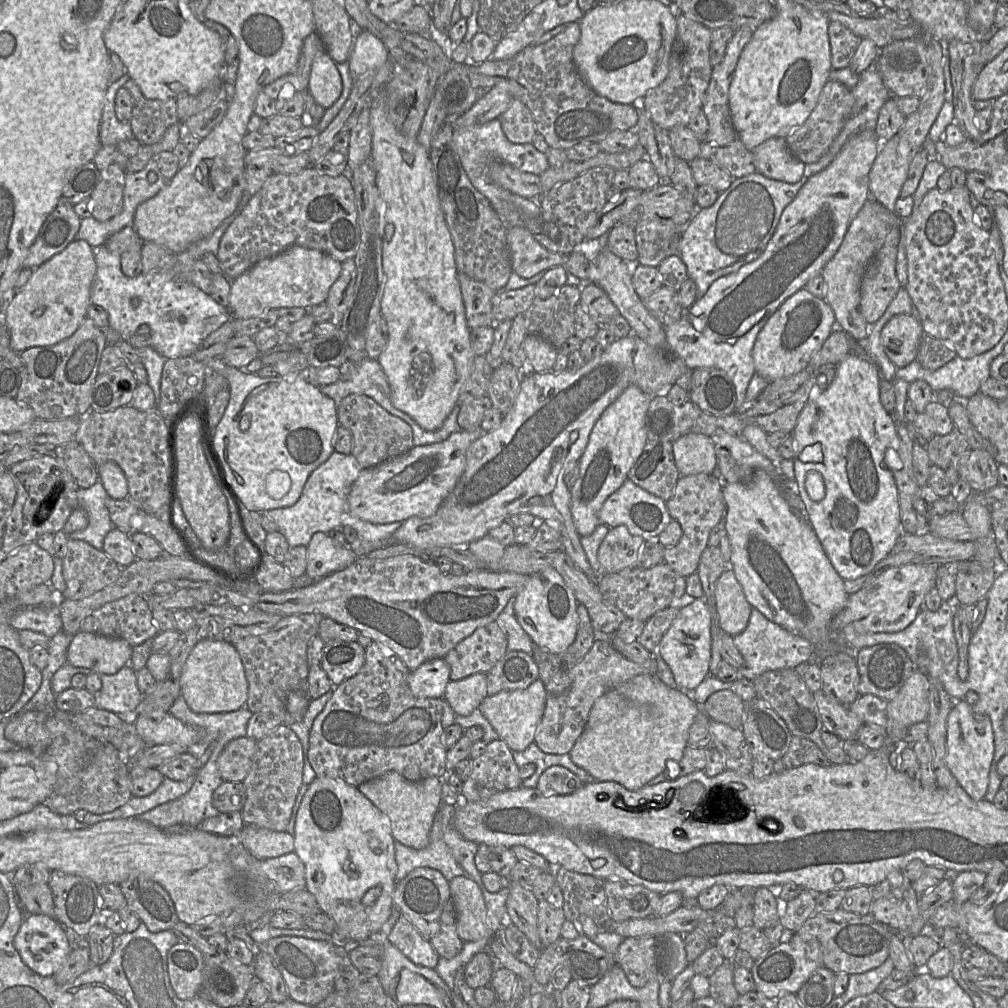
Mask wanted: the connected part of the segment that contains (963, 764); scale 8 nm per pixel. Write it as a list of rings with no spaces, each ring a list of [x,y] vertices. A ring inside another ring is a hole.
[[[961,699],[949,713],[946,744],[945,763],[959,785],[973,800],[985,799],[994,757],[994,733],[990,717],[975,713],[972,706]]]

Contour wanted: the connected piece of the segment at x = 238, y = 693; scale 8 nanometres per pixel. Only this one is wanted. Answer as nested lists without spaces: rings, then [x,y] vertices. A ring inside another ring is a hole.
[[[200,640],[191,651],[180,679],[181,694],[195,713],[226,713],[243,708],[248,698],[248,682],[240,656],[233,644]]]

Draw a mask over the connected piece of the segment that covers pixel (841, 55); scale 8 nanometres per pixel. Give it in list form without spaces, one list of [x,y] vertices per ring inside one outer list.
[[[830,21],[828,26],[831,49],[831,65],[833,69],[850,66],[851,59],[862,38],[838,21]]]

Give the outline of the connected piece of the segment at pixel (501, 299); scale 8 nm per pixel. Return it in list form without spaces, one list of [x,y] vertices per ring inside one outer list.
[[[530,284],[516,290],[501,290],[492,298],[493,323],[500,323],[506,319],[513,319],[518,314],[525,314],[535,298],[535,285]]]

